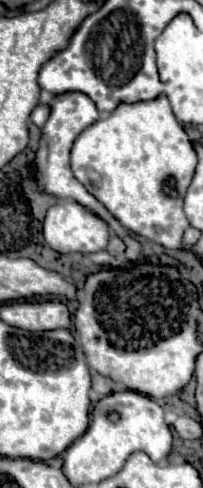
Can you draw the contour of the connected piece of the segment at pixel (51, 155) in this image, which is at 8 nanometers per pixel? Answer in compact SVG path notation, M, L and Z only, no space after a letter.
M64 92L62 96L50 96L48 98L48 106L50 106L50 116L48 116L48 122L46 126L42 128L42 136L40 136L40 148L36 152L36 180L38 180L38 186L40 190L48 192L48 194L54 194L54 196L60 196L60 198L72 198L76 202L80 202L82 206L86 206L88 210L96 212L100 218L104 218L110 228L126 242L126 260L138 260L140 258L140 242L130 236L122 226L120 222L94 198L86 192L86 188L74 178L72 170L70 170L70 148L76 140L76 136L86 128L90 126L92 122L96 122L100 118L100 112L96 108L96 104L88 98L88 96L82 96L82 92Z

